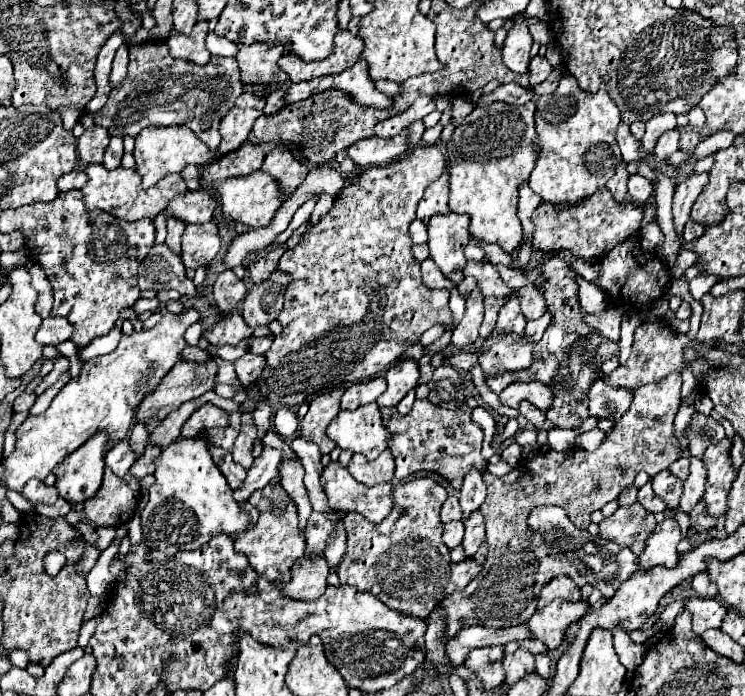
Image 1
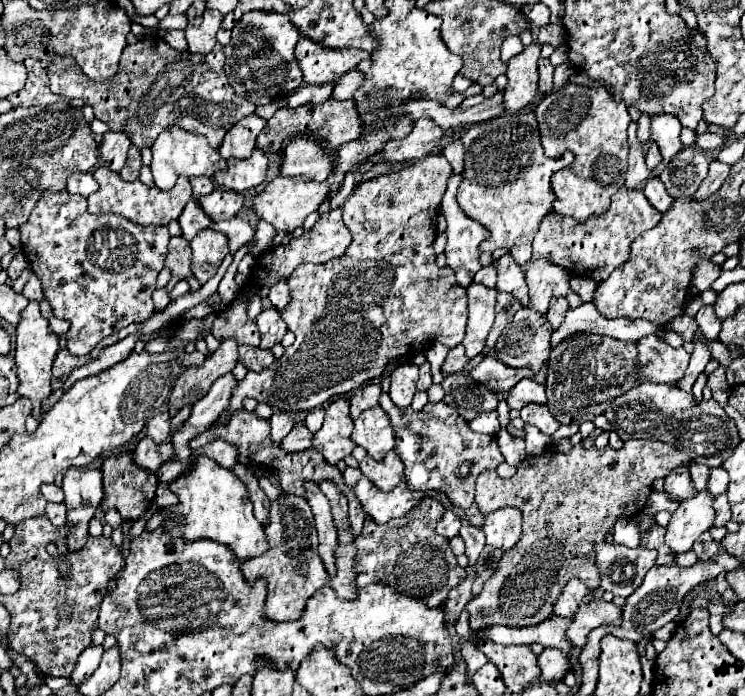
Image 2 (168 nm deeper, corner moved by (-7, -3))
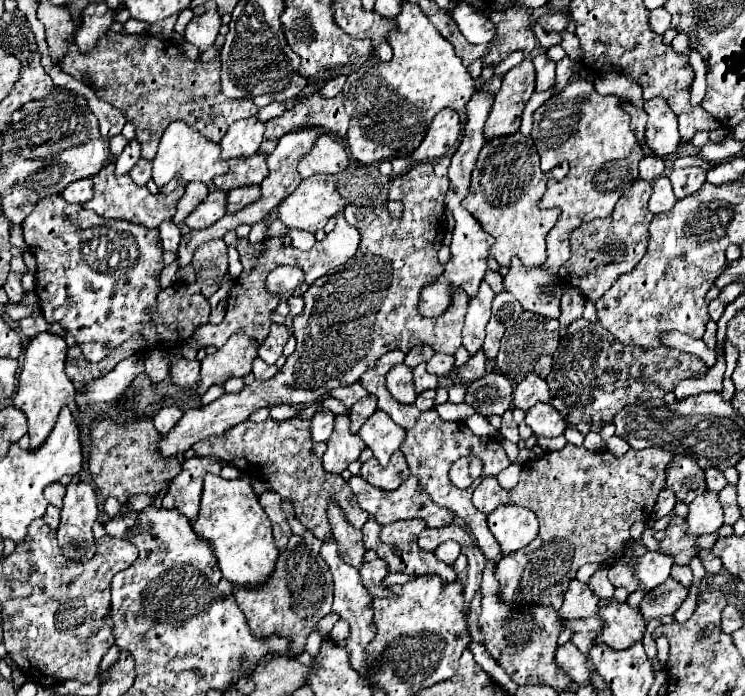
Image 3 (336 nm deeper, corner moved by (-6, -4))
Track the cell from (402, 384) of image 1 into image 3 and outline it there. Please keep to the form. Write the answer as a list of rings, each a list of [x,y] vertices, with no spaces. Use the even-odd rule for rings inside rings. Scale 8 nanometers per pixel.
[[[399,364],[391,368],[391,372],[387,374],[387,388],[391,396],[401,404],[413,404],[417,398],[413,384],[413,370],[407,364]]]

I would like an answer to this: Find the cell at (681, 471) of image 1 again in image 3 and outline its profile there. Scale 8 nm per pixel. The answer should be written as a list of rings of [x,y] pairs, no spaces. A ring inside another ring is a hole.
[[[707,468],[705,470],[705,482],[707,482],[707,490],[713,490],[713,492],[719,492],[727,484],[723,472],[717,470],[717,468]]]

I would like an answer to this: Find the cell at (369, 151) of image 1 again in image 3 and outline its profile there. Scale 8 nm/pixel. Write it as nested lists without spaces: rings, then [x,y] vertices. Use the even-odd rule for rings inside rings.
[[[445,108],[435,116],[435,120],[431,120],[423,142],[419,144],[419,148],[415,148],[411,158],[415,162],[425,162],[445,156],[459,142],[459,138],[461,138],[459,116],[455,110]]]

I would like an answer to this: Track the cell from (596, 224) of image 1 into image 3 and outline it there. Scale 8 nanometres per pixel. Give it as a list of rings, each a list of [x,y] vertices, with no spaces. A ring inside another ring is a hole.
[[[635,180],[635,184],[623,192],[611,216],[581,224],[579,230],[571,232],[571,258],[559,270],[563,282],[581,288],[587,300],[597,302],[621,274],[631,272],[647,250],[647,228],[653,220],[653,214],[647,208],[649,196],[651,184]]]

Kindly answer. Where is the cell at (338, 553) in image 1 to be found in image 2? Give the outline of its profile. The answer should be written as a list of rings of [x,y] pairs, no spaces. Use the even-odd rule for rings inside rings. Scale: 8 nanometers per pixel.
[[[236,411],[236,415],[232,415],[232,419],[228,421],[228,427],[212,427],[200,435],[196,435],[192,441],[190,441],[190,449],[198,449],[198,447],[204,447],[206,443],[210,441],[216,441],[216,439],[222,439],[222,441],[228,441],[232,443],[236,449],[238,449],[238,457],[240,457],[240,463],[244,465],[252,465],[252,467],[260,467],[260,465],[266,465],[266,469],[274,471],[280,481],[282,481],[282,489],[286,493],[292,493],[292,495],[302,495],[304,497],[304,483],[308,481],[314,481],[314,483],[322,483],[324,479],[328,481],[334,481],[338,485],[340,491],[344,491],[344,495],[348,497],[349,505],[349,522],[352,527],[352,533],[354,535],[360,535],[362,531],[362,525],[364,525],[364,517],[366,513],[362,511],[362,505],[358,501],[358,497],[352,493],[352,489],[348,489],[344,485],[344,479],[342,479],[342,473],[338,469],[334,469],[332,465],[324,463],[324,457],[320,453],[316,453],[314,449],[306,449],[302,453],[288,453],[288,451],[282,451],[278,447],[278,443],[274,443],[270,439],[270,421],[266,419],[260,419],[256,413],[248,413],[248,411]]]

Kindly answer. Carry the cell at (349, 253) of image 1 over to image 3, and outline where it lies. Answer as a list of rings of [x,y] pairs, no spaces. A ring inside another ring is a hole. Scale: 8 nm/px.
[[[425,162],[391,180],[389,200],[401,200],[405,206],[401,220],[391,220],[385,206],[349,204],[343,216],[361,234],[359,250],[347,264],[317,278],[303,294],[305,308],[299,316],[293,316],[297,348],[279,374],[271,380],[255,380],[237,394],[223,394],[207,406],[185,410],[179,424],[159,440],[159,454],[167,458],[187,452],[195,442],[207,436],[221,436],[263,406],[315,404],[329,396],[333,388],[357,382],[389,350],[407,354],[411,348],[427,344],[435,352],[455,354],[461,348],[461,328],[469,296],[455,290],[457,296],[451,296],[451,304],[441,316],[425,318],[419,314],[423,286],[443,274],[437,250],[445,236],[443,198],[447,188],[449,178],[439,178],[433,172],[433,164]]]

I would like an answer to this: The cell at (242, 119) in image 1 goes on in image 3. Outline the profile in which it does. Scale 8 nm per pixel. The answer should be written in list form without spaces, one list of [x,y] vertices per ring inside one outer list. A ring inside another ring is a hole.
[[[257,116],[237,120],[235,124],[229,126],[227,134],[219,142],[223,148],[223,160],[229,158],[247,158],[253,156],[259,150],[259,144],[263,142],[265,134],[265,124],[257,120]]]

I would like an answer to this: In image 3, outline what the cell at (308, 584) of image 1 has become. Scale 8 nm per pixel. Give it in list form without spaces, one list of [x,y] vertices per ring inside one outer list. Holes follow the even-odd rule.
[[[371,550],[365,552],[363,556],[363,568],[359,570],[363,586],[369,590],[371,598],[385,598],[389,590],[381,584],[381,580],[387,576],[387,564],[379,560],[379,556]]]

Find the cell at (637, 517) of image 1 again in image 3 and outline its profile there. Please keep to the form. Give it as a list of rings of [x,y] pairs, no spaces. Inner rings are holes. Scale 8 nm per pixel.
[[[671,516],[671,524],[665,528],[665,538],[659,540],[659,552],[673,556],[675,564],[689,564],[689,560],[697,554],[697,548],[693,548],[693,536],[685,534],[685,522],[679,516]]]

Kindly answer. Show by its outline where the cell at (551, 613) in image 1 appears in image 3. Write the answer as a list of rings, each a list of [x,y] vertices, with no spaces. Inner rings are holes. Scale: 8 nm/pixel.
[[[599,600],[597,614],[603,620],[603,632],[599,632],[595,644],[607,644],[615,650],[623,650],[643,638],[645,622],[637,608],[617,600]]]

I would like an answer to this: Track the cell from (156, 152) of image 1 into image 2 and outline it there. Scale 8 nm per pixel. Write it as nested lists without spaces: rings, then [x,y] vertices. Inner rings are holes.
[[[176,125],[164,129],[152,145],[152,175],[154,175],[156,187],[162,191],[172,189],[180,175],[184,175],[184,177],[212,177],[216,171],[220,171],[224,167],[226,167],[226,161],[220,157],[218,149],[210,147],[210,143],[204,135],[184,131]]]

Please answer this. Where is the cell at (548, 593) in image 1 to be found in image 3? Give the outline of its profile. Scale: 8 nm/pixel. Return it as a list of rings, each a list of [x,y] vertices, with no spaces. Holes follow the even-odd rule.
[[[575,578],[575,580],[571,580],[571,584],[565,592],[563,606],[561,606],[559,614],[565,620],[595,616],[597,614],[597,602],[599,602],[599,596],[587,584],[583,584]]]

